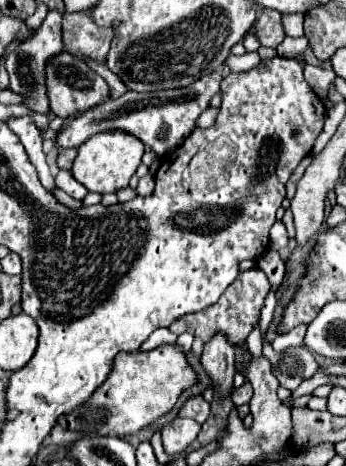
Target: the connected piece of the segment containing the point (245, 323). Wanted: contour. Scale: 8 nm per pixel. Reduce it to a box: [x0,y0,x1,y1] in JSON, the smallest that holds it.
[169,268,271,344]

